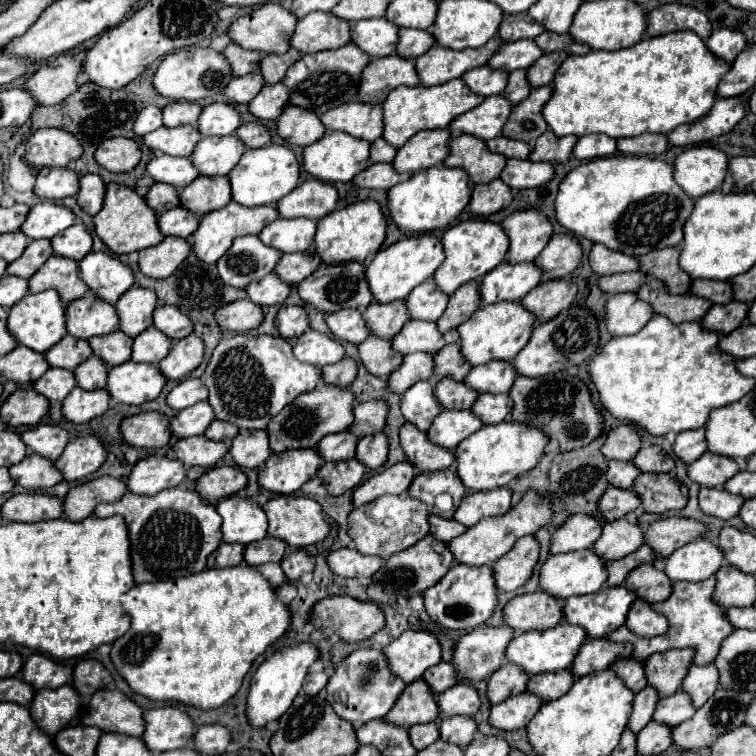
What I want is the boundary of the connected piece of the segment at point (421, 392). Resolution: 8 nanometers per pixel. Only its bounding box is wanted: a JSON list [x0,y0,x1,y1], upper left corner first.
[401,382,441,432]

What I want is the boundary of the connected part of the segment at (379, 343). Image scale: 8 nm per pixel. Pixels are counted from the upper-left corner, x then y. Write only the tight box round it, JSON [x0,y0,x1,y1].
[359,336,401,378]

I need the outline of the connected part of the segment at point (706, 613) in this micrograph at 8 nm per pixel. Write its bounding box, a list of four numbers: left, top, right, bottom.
[607,576,733,666]

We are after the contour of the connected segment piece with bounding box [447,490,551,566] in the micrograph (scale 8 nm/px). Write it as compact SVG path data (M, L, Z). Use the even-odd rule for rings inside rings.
M529 490L523 500L511 508L505 516L495 516L481 520L477 526L463 532L463 536L457 536L447 544L447 550L453 554L455 564L467 564L467 566L483 566L483 564L495 564L503 554L507 554L509 548L513 548L515 540L527 534L533 534L539 526L549 524L551 520L551 508L549 502L543 496L537 496L537 492Z

